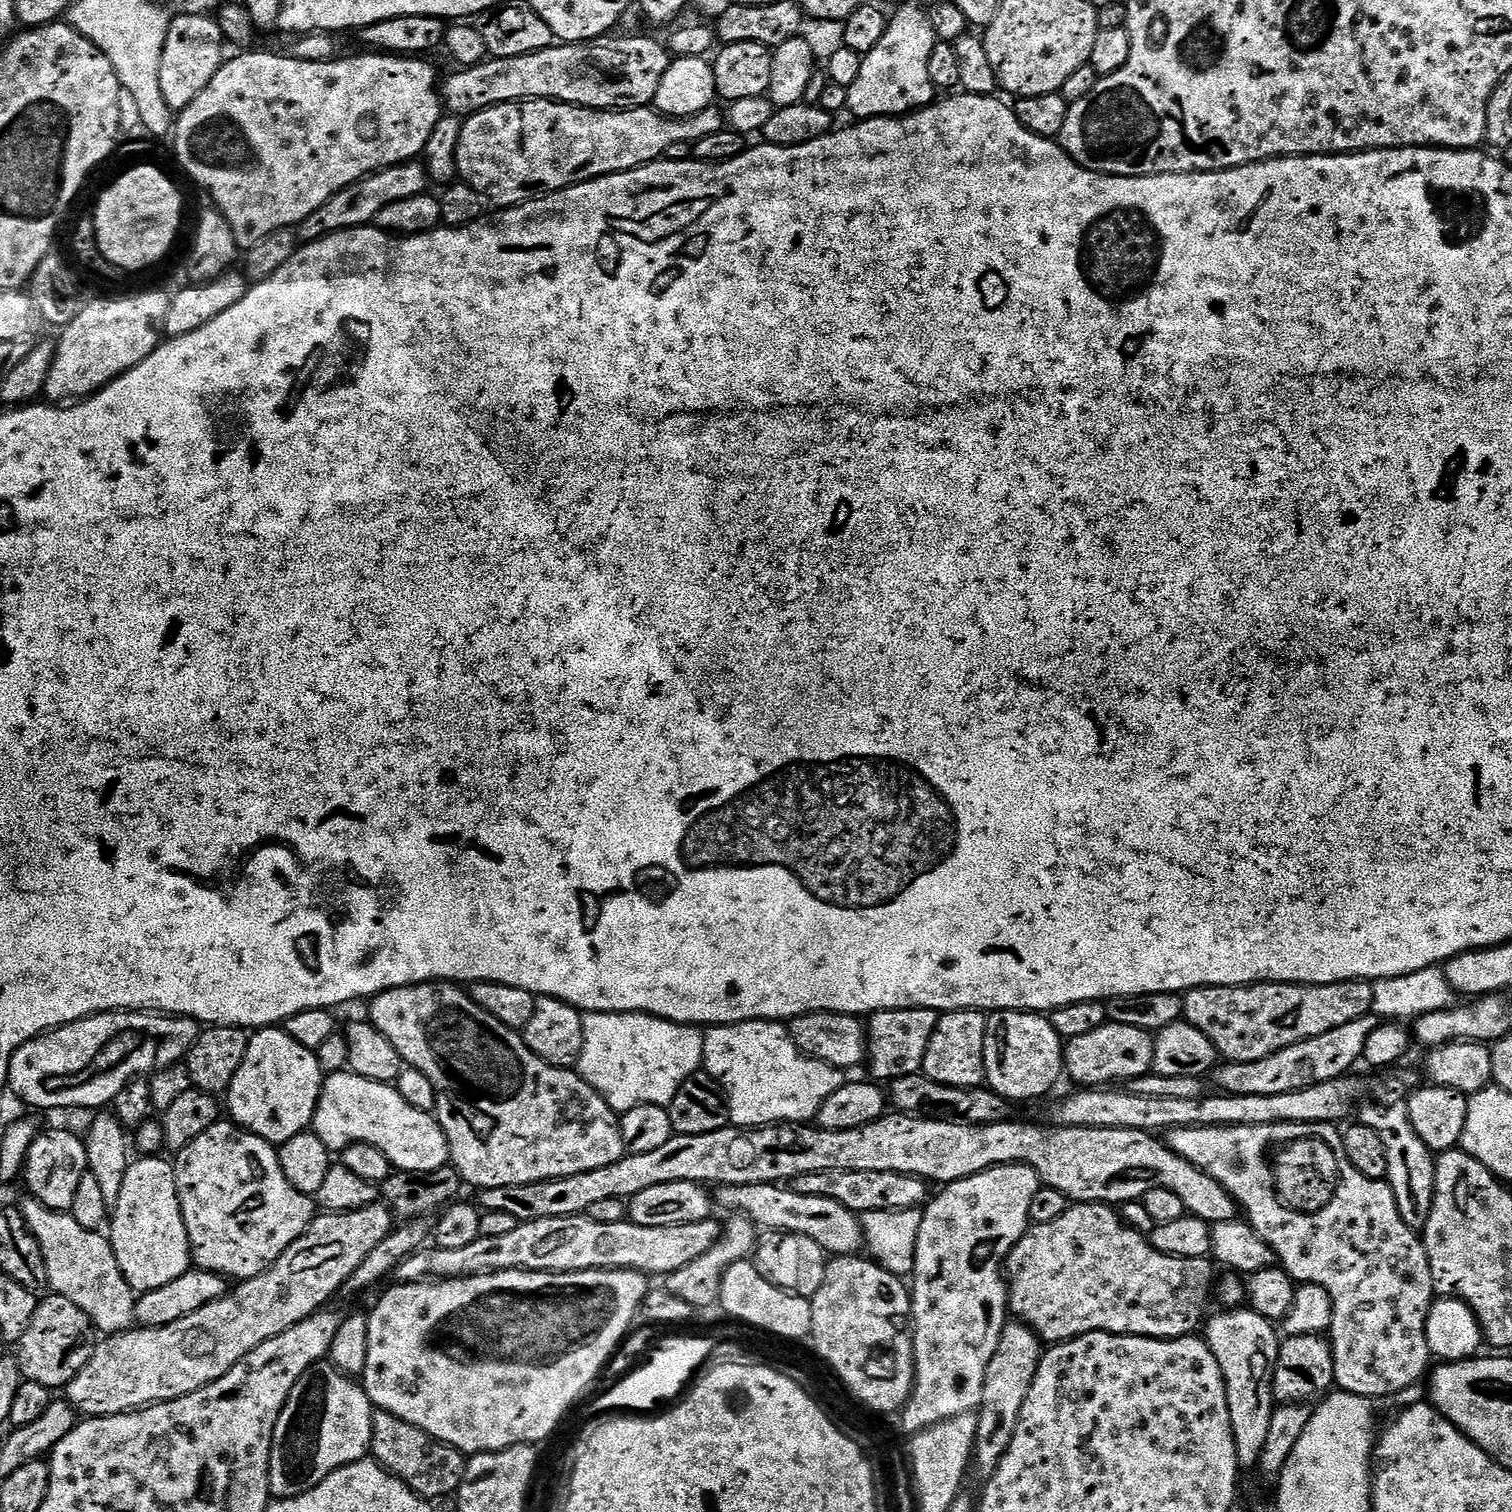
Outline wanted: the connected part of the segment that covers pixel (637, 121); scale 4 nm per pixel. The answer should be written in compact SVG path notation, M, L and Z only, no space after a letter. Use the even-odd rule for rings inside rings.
M521 100L519 104L499 104L467 117L458 138L456 162L459 179L484 196L489 205L501 209L527 204L550 192L573 188L599 176L629 172L667 157L675 144L691 146L710 134L725 131L726 112L713 106L693 116L664 116L655 107L601 110L557 104L555 100Z

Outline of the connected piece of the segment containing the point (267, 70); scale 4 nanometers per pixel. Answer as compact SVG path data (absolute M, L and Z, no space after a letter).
M244 50L236 54L240 56L234 57L233 60L225 59L206 88L188 106L180 110L174 120L177 162L188 171L188 176L194 183L201 184L212 195L211 203L228 220L234 238L244 250L253 248L270 234L295 229L303 220L310 218L310 214L314 214L318 206L330 202L334 194L366 178L371 172L381 172L384 168L417 159L423 153L442 117L442 92L438 87L438 80L436 84L435 70L424 61L427 59L368 50L365 51L365 56L348 56L345 60L333 58L322 62L302 62L287 54L275 56L272 52L256 51Z

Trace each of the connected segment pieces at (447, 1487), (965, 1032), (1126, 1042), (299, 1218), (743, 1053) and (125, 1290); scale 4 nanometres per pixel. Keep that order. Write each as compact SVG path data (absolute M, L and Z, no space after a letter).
M379 1410L372 1413L370 1456L385 1468L388 1475L397 1476L411 1492L430 1501L458 1492L466 1463L465 1453L418 1430L418 1426L410 1426L410 1422L402 1422L402 1418L394 1418L394 1414Z
M957 1008L955 1012L943 1013L934 1026L934 1034L930 1034L930 1046L926 1046L926 1058L922 1069L923 1075L934 1082L942 1082L955 1088L978 1088L985 1083L984 1051L986 1050L986 1026L988 1016L983 1011L971 1008Z
M1111 1022L1103 1024L1082 1038L1064 1044L1064 1072L1076 1086L1116 1086L1119 1080L1131 1082L1152 1072L1154 1036L1138 1026L1122 1026Z
M221 1122L210 1126L206 1134L194 1138L190 1146L175 1153L174 1167L180 1209L192 1243L192 1259L197 1269L217 1272L232 1282L249 1280L278 1262L285 1250L312 1225L313 1197L294 1190L294 1186L286 1182L279 1151L235 1123Z
M743 1020L737 1024L717 1024L709 1027L704 1032L704 1062L702 1068L708 1075L715 1078L720 1089L724 1091L724 1096L728 1099L728 1119L737 1128L762 1128L770 1124L783 1124L785 1122L798 1124L815 1121L822 1102L826 1102L826 1098L830 1098L830 1094L834 1094L834 1090L838 1090L846 1082L845 1073L841 1069L830 1066L821 1060L815 1060L814 1057L800 1052L798 1046L794 1046L794 1042L788 1037L787 1027L775 1020Z
M35 1198L19 1201L18 1207L45 1259L48 1288L68 1298L86 1314L92 1327L100 1334L127 1332L136 1319L137 1293L120 1273L118 1258L114 1258L111 1239L103 1231L91 1232L78 1226L66 1212L50 1210Z

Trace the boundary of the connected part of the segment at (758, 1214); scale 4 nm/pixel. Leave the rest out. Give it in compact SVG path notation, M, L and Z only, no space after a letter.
M722 1184L715 1189L714 1200L725 1208L725 1213L745 1216L757 1229L769 1232L797 1232L806 1238L814 1238L818 1246L832 1258L838 1256L854 1256L864 1248L864 1227L860 1224L857 1213L852 1212L842 1202L834 1202L834 1198L818 1198L814 1194L798 1194L791 1187L780 1184Z

